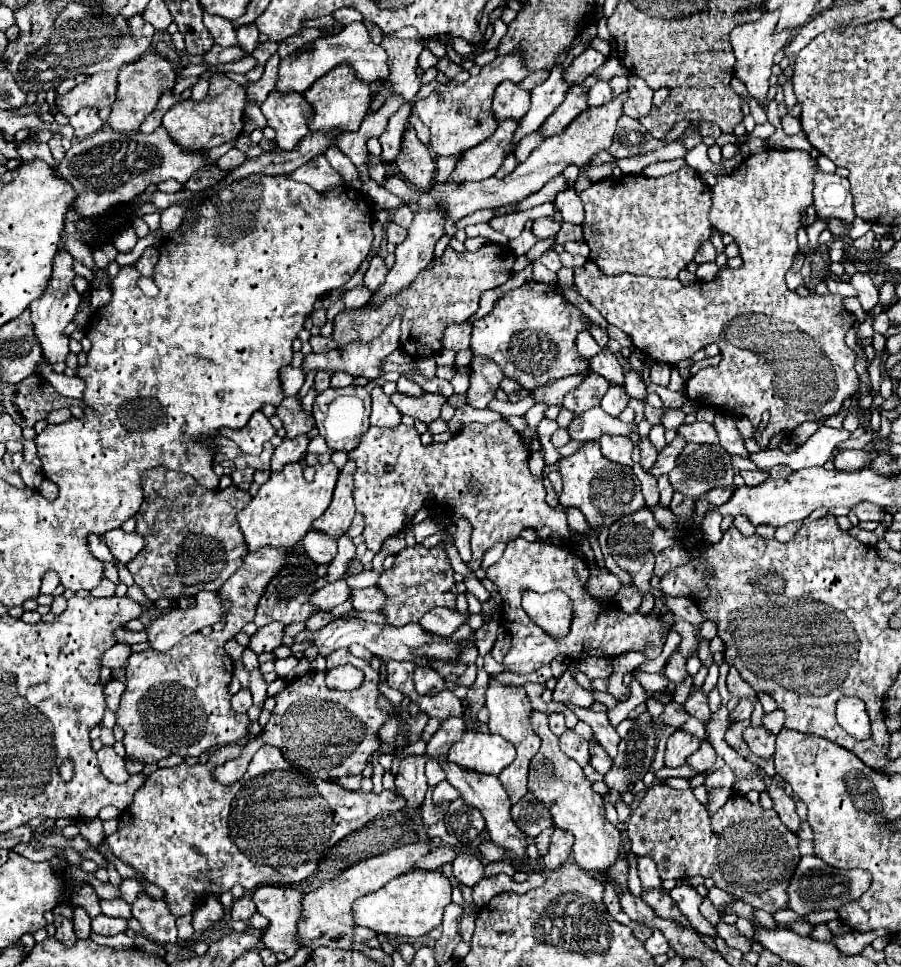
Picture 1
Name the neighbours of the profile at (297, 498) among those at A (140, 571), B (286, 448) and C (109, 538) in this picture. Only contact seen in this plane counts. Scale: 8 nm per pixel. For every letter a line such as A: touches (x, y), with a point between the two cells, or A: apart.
A: touches (240, 527)
B: touches (284, 466)
C: apart

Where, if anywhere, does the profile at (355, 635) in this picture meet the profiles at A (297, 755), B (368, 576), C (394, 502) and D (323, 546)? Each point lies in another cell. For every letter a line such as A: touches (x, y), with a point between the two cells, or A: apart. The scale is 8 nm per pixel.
A: touches (337, 650)
B: apart
C: apart
D: apart

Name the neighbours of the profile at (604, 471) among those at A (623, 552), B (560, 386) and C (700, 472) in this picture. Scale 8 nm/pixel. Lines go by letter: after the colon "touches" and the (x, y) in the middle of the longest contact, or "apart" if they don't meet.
A: touches (626, 515)
B: apart
C: apart

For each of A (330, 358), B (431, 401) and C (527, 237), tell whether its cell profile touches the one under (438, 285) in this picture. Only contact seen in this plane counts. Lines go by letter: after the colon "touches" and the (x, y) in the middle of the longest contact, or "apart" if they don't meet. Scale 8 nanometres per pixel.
A: touches (377, 336)
B: apart
C: touches (511, 251)

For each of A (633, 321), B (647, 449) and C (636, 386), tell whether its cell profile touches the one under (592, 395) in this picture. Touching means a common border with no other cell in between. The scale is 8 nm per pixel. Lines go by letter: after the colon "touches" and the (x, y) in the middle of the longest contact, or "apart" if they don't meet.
A: apart
B: apart
C: apart

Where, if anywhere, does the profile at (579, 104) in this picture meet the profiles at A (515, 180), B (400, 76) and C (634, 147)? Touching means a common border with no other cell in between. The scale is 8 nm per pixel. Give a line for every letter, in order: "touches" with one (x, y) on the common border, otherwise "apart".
A: touches (568, 124)
B: apart
C: apart

